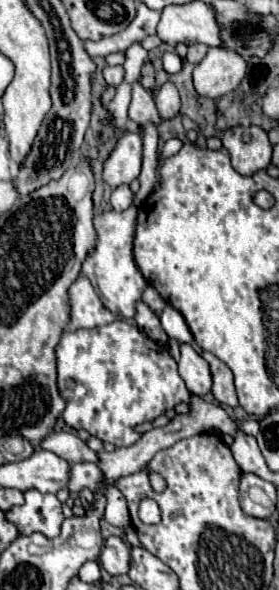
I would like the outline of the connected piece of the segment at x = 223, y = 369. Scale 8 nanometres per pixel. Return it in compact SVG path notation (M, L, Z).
M201 353L201 357L209 363L211 367L211 375L213 375L213 387L211 393L215 397L217 403L221 405L229 405L229 407L237 407L237 393L235 393L235 385L233 385L233 373L231 369L219 361L215 355L211 353Z

